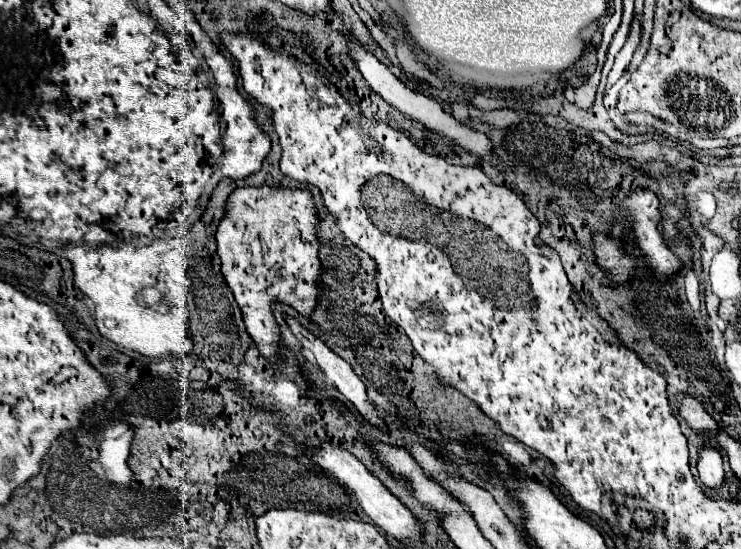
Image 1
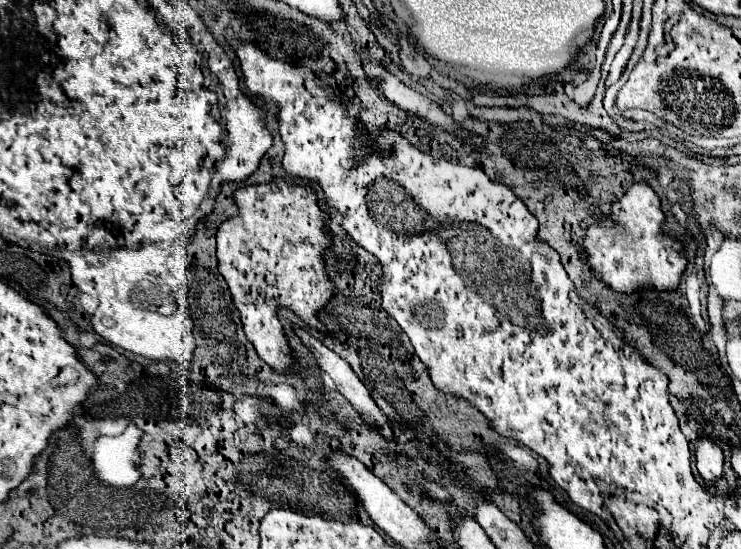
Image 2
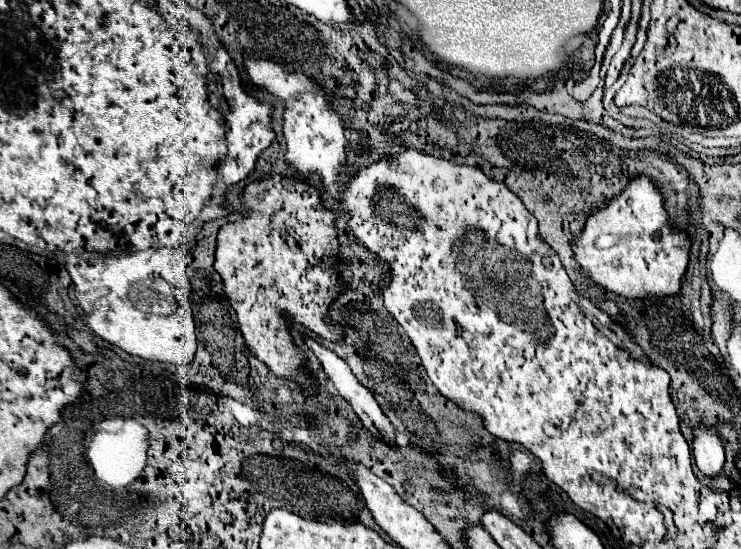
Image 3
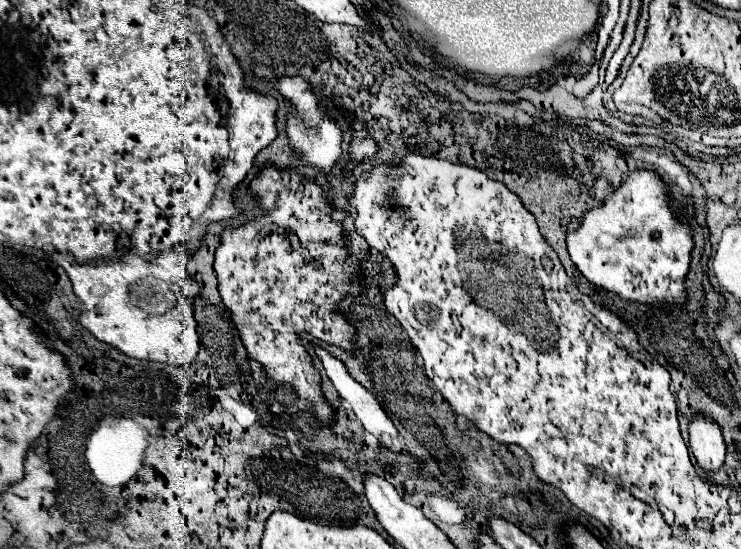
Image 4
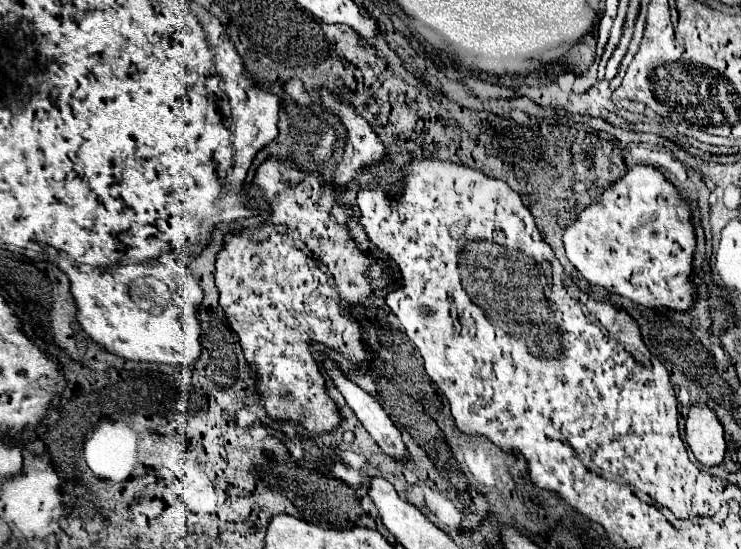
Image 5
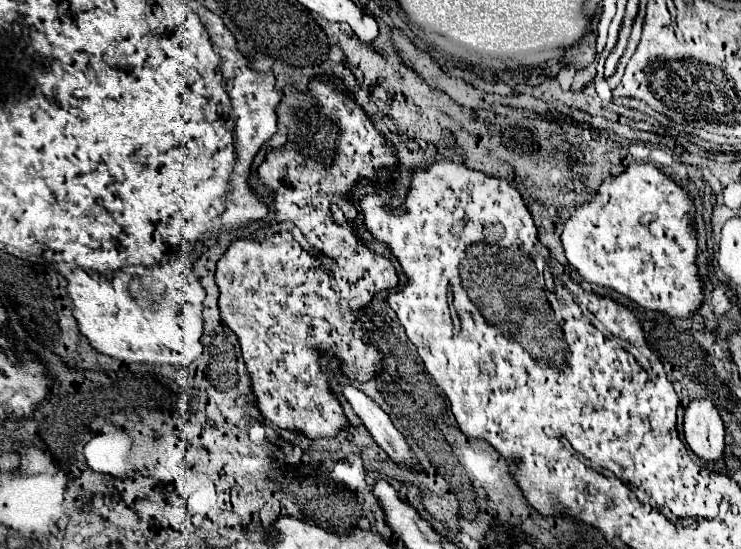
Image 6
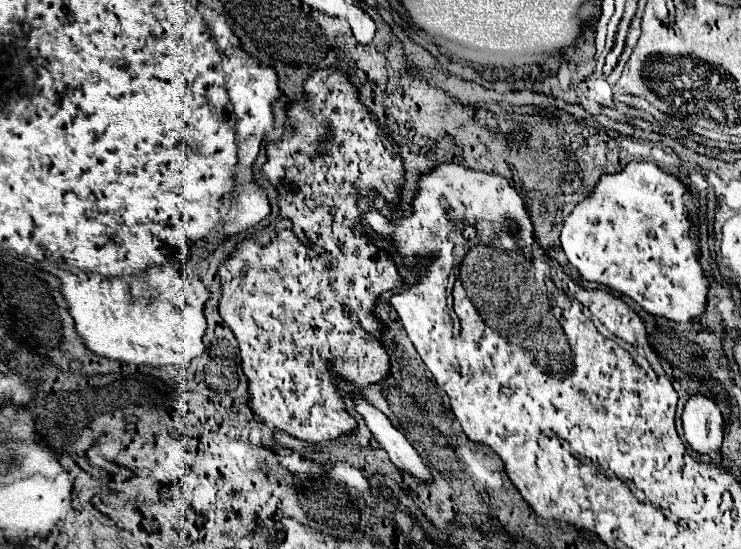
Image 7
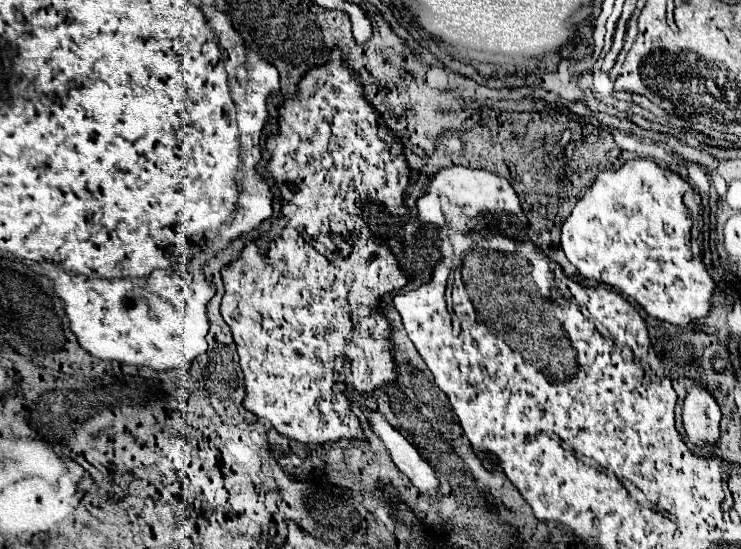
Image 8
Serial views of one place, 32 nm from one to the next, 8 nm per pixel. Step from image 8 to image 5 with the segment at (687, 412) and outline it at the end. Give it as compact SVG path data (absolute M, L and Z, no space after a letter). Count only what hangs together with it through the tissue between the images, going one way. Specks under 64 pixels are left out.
M692 404L686 416L686 442L704 466L718 466L724 460L724 428L708 404Z

